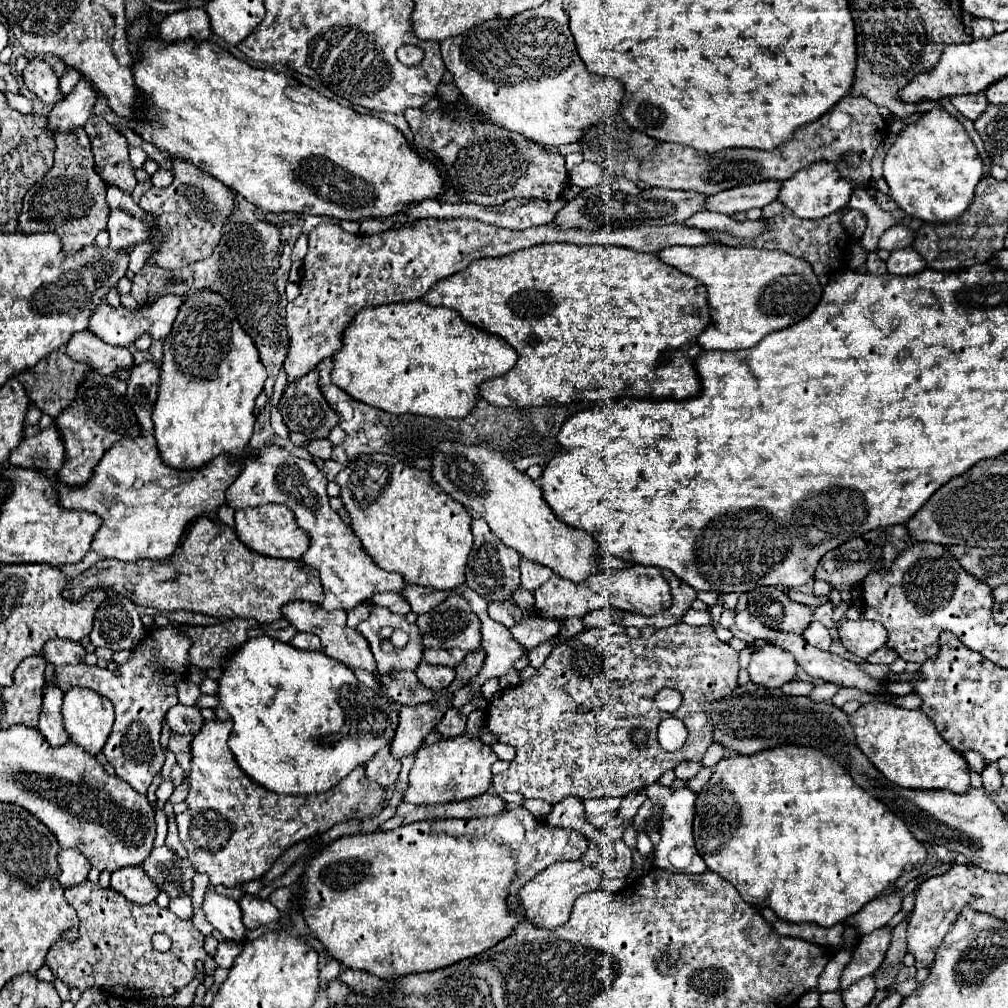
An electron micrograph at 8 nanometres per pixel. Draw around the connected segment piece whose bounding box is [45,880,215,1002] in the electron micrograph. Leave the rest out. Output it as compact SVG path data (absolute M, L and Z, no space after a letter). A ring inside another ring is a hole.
M89 880L65 888L65 900L77 910L81 922L79 940L75 944L61 940L51 946L45 966L69 988L79 988L81 992L99 988L125 1002L141 1002L147 998L175 996L195 978L197 960L205 962L207 972L215 970L213 958L203 950L205 936L193 922L181 920L169 908L161 910L155 902L145 906L131 904L131 900L113 888L101 888ZM155 932L163 932L171 938L173 946L167 952L153 950L151 938Z

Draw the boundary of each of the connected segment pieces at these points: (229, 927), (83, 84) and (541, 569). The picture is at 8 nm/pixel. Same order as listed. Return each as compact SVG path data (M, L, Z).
M205 892L201 910L205 912L207 922L215 930L219 930L227 940L243 940L243 916L239 904L233 898L221 896L217 892Z
M81 76L75 90L67 98L63 98L59 104L55 104L55 108L47 116L49 128L51 130L55 130L55 128L67 128L67 130L79 128L89 120L93 106L95 106L93 84L85 76Z
M521 560L521 586L529 592L543 586L553 576L551 568L535 564L531 560Z

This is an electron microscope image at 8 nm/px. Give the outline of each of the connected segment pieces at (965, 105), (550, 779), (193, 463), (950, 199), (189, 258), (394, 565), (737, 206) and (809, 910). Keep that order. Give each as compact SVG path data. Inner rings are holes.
M983 94L977 96L953 96L951 104L969 120L977 120L987 110L987 98Z
M613 624L607 628L589 628L555 646L533 678L525 680L521 686L501 690L489 704L489 730L499 734L499 742L511 744L517 750L509 770L493 776L493 792L519 792L525 798L541 798L549 804L557 804L567 796L579 796L583 800L599 796L625 798L633 790L647 788L663 772L673 770L675 764L683 760L701 762L705 750L713 744L715 724L711 722L709 706L731 696L739 686L737 672L739 654L715 636L713 626L695 628L689 624L677 624L661 628L649 638L629 638L623 626ZM661 688L679 690L683 696L683 706L679 706L673 716L681 718L689 736L677 752L667 752L657 742L657 726L665 716L669 716L653 702ZM633 728L649 730L647 748L639 750L631 744L629 734Z
M209 288L185 296L183 304L179 306L179 314L173 322L173 328L165 340L159 394L151 414L163 462L171 468L191 470L201 468L219 454L239 456L247 448L249 438L253 434L255 398L261 394L265 378L267 372L261 364L259 352L251 336L241 328L237 314L233 312L227 298Z
M931 110L923 114L915 124L909 124L903 132L897 134L897 140L887 150L883 162L883 178L891 188L893 200L907 214L921 218L925 222L943 222L943 220L951 220L951 216L959 216L963 208L969 208L975 186L983 178L983 162L977 146L969 138L963 124L945 110Z
M169 156L169 160L173 164L171 186L151 188L139 200L139 208L149 216L153 216L155 236L163 236L163 244L159 246L159 252L155 248L155 252L151 252L147 258L147 264L159 266L165 270L207 260L213 254L215 246L219 244L223 236L223 226L231 218L237 206L235 194L223 182L199 170L187 160L181 160L175 156Z
M371 454L361 456L345 466L335 482L341 486L341 500L351 516L351 528L355 536L361 540L363 548L379 568L401 574L405 584L419 584L433 590L449 592L465 584L465 562L473 546L473 518L457 500L453 500L439 488L439 484L435 484L429 472L397 462L387 454Z
M765 180L755 182L749 186L737 186L731 190L717 192L715 196L707 196L707 210L721 212L721 214L733 214L733 212L747 212L751 208L763 208L777 200L781 190L779 180Z
M779 746L779 748L767 748L763 752L757 752L755 756L741 756L733 754L723 758L715 768L711 780L699 790L697 794L697 812L695 812L695 822L693 822L693 836L697 850L701 858L705 860L707 868L719 876L723 876L727 882L735 886L735 890L741 894L741 898L751 904L751 906L767 906L771 908L779 920L787 922L813 922L823 928L829 928L837 922L843 922L845 918L853 916L859 912L867 902L871 902L877 894L881 894L885 888L889 888L891 882L895 882L905 866L913 866L915 862L921 862L927 858L925 846L911 836L909 828L889 812L879 800L869 796L861 786L857 786L847 770L833 760L831 756L825 756L817 748L807 748L807 746Z

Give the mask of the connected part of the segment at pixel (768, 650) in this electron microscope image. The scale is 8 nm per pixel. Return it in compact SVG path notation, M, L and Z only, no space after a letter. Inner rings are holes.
M763 646L753 652L747 670L753 684L763 688L781 688L785 682L795 678L797 662L793 654L779 646Z

